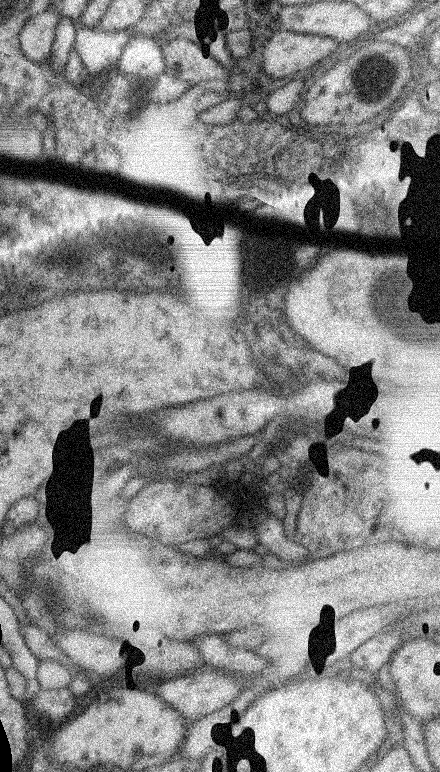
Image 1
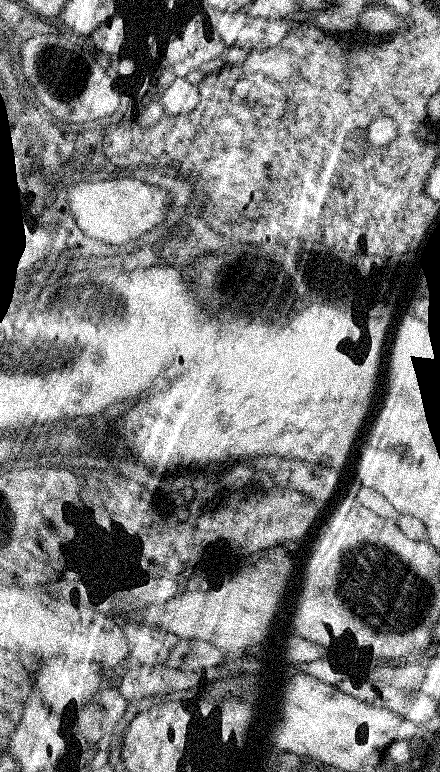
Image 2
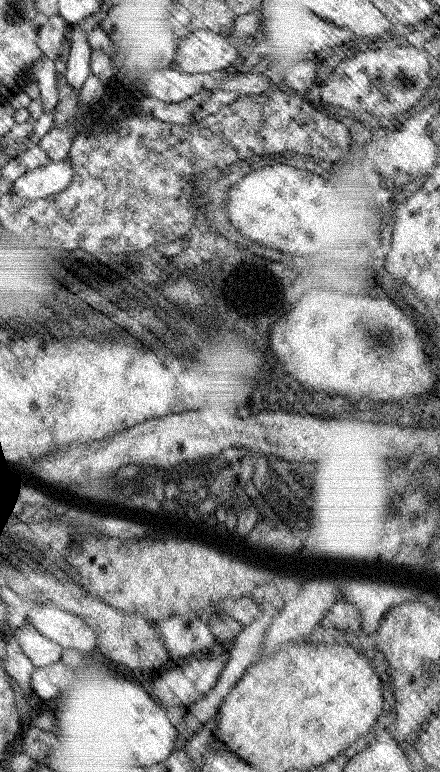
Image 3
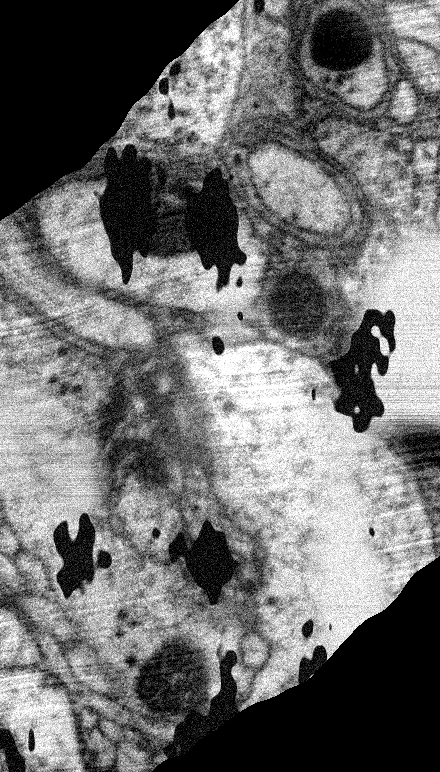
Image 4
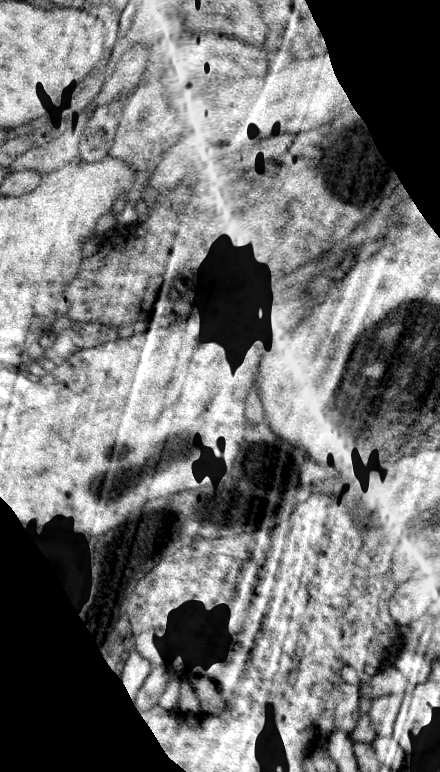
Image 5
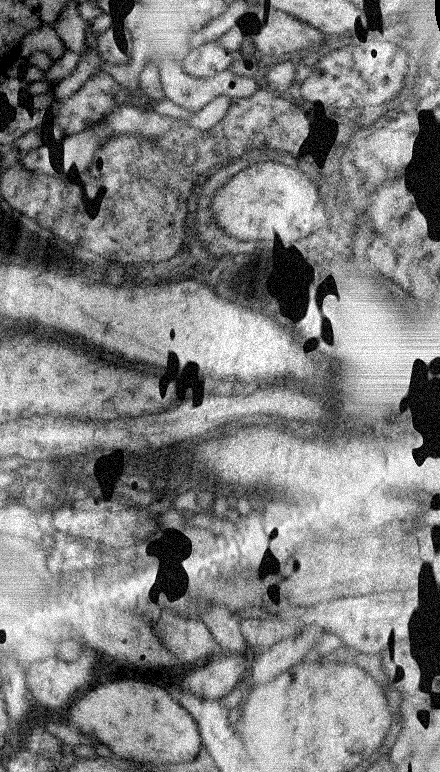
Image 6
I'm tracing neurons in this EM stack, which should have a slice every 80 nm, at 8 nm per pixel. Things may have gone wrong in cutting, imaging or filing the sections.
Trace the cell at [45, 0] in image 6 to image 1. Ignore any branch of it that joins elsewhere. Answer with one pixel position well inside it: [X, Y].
[35, 38]

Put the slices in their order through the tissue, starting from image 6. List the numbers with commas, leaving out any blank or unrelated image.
6, 3, 1, 4, 2, 5

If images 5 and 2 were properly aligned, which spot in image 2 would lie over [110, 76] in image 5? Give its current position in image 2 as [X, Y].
[148, 697]

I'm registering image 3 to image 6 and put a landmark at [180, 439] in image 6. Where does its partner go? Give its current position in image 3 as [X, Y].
[184, 445]

